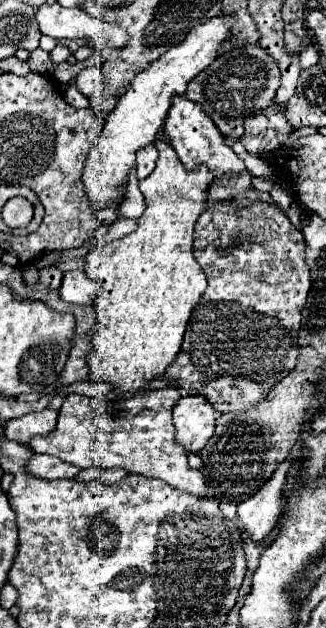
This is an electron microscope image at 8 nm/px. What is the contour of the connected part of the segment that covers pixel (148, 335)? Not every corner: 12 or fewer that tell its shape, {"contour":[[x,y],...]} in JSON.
{"contour":[[157,140],[137,230],[87,254],[87,358],[113,400],[179,354],[213,176]]}

